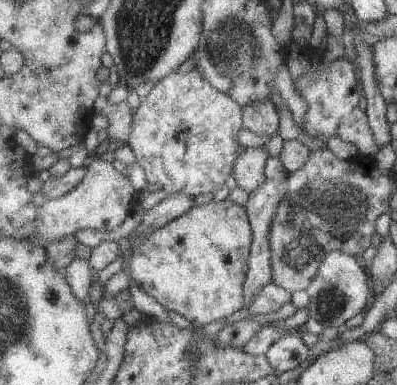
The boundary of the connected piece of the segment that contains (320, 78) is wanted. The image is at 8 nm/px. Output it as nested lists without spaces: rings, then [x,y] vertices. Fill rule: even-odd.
[[[321,55],[317,58],[318,66],[316,67],[316,72],[314,74],[308,70],[304,76],[295,81],[296,90],[298,90],[298,93],[300,93],[309,104],[307,121],[304,128],[306,128],[310,135],[319,138],[320,141],[326,142],[329,136],[337,135],[342,140],[354,144],[359,155],[378,157],[380,155],[378,152],[379,148],[374,133],[372,132],[367,112],[358,107],[360,98],[362,98],[364,92],[355,64],[348,61],[345,56],[341,56],[329,64],[321,65],[321,58]]]

